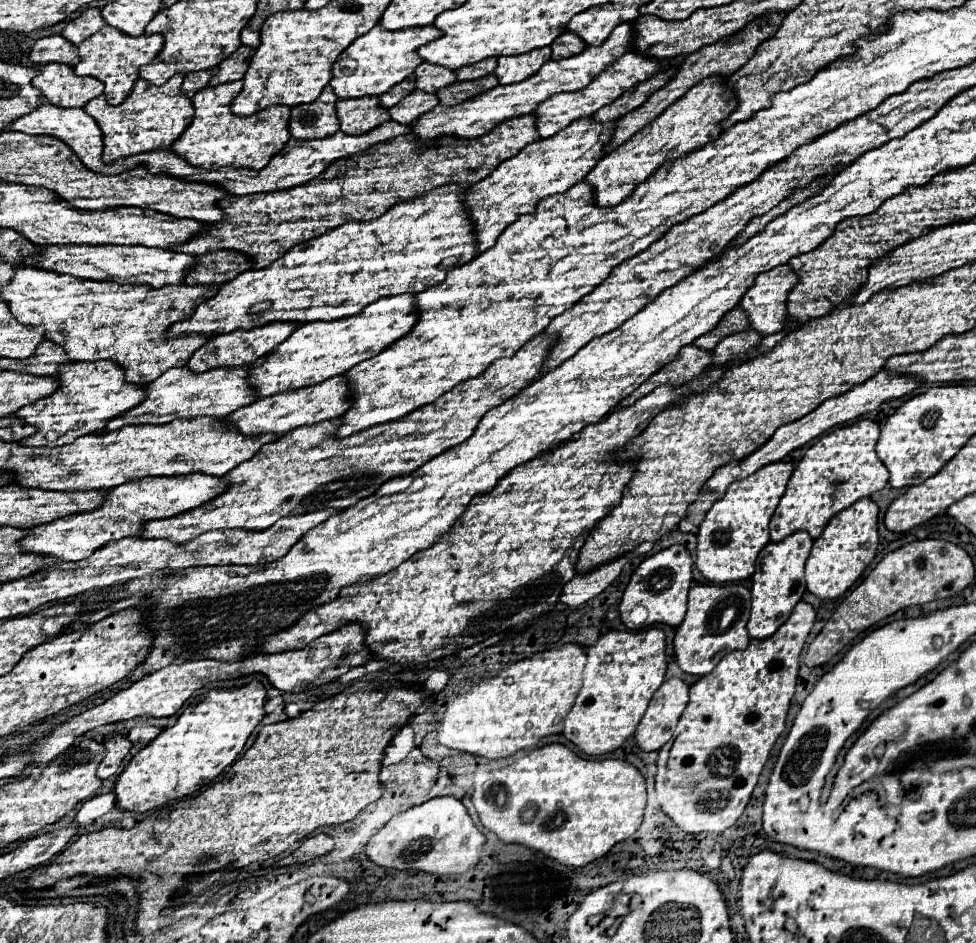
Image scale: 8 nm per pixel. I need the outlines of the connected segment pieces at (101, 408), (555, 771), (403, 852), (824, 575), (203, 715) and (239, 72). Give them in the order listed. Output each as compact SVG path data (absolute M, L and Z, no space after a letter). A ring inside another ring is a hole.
M111 361L103 363L65 363L59 365L61 375L55 379L59 381L59 389L37 403L22 407L14 415L37 429L37 433L29 439L23 439L21 445L27 447L61 447L73 443L81 435L101 433L105 425L123 415L125 411L137 407L147 395L143 385L131 385L125 381L123 367Z
M555 743L533 749L503 769L477 771L475 791L471 799L485 829L493 831L501 841L541 851L543 855L569 867L585 867L587 863L607 855L615 843L629 839L639 829L643 821L647 793L643 775L631 763L617 759L581 759L565 745ZM557 815L563 815L561 827L553 827L553 819Z
M435 797L411 807L387 821L367 843L365 855L393 869L417 869L435 875L461 875L475 867L481 857L485 837L475 827L465 805L455 797Z
M863 497L855 501L851 507L839 511L829 521L823 535L815 539L811 555L805 565L807 589L813 595L817 595L819 599L837 599L863 575L867 565L873 561L879 545L877 515L879 507L871 501L871 497Z
M253 679L239 689L213 689L199 705L189 705L177 723L163 729L123 769L115 783L115 797L123 811L145 813L169 801L189 797L217 779L243 751L249 735L265 717L265 687Z
M239 47L231 57L227 57L223 63L219 63L219 71L217 75L211 79L211 85L221 85L221 83L229 83L229 81L239 81L243 79L251 55L255 53L255 49L251 47Z

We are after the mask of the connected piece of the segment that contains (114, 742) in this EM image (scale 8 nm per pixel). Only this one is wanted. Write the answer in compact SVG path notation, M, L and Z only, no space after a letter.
M113 735L103 745L107 749L107 755L105 755L105 759L101 761L101 765L97 769L99 779L107 779L107 777L115 775L119 771L121 763L123 763L123 759L131 751L131 741L127 737L123 737L123 735Z

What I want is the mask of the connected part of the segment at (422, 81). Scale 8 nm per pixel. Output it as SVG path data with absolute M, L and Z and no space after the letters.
M421 63L415 69L415 77L417 77L417 81L415 81L417 89L421 89L425 93L435 93L441 87L447 87L447 85L457 81L455 71L439 67L439 65L433 65L433 63Z

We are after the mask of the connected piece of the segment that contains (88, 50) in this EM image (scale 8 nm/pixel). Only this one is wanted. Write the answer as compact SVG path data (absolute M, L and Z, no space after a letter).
M105 25L99 33L91 35L87 41L83 41L79 47L77 47L77 53L81 57L81 61L73 67L77 75L89 75L89 77L95 77L99 79L101 83L105 83L105 97L107 97L107 103L109 105L121 105L135 81L139 79L139 67L145 65L145 63L151 63L157 53L159 53L161 47L153 47L147 39L147 35L141 35L141 37L129 37L125 35L123 31L119 29L113 29L109 25Z

